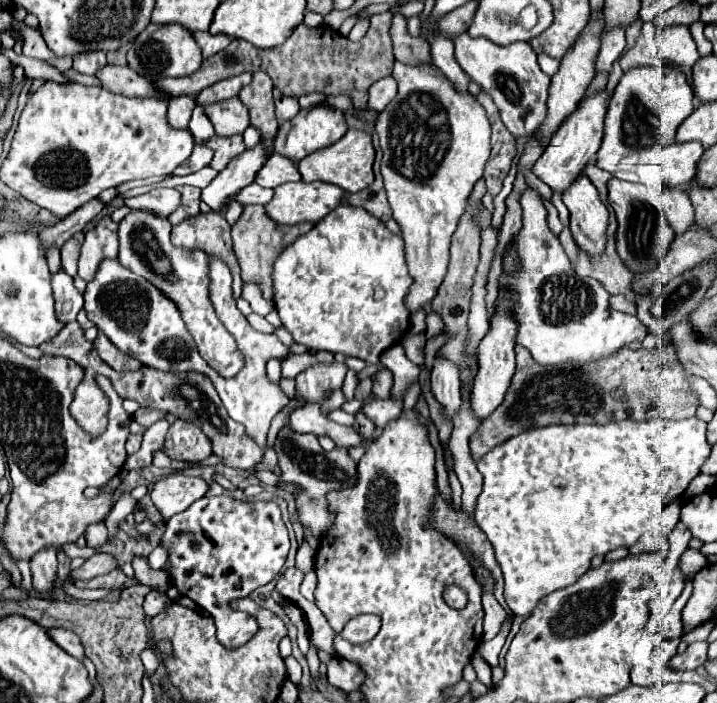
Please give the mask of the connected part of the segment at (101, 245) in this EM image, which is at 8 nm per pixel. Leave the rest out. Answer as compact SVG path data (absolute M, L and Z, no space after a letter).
M103 216L91 230L85 232L85 242L81 246L79 258L79 276L85 282L95 278L95 272L105 258L117 258L119 254L119 226L111 220L111 216Z

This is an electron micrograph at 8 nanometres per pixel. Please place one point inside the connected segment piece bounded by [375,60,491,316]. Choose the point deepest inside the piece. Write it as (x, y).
(435, 143)

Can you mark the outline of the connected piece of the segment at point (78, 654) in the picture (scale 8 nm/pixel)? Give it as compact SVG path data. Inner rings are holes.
M51 628L51 630L49 630L49 636L51 636L65 652L69 652L71 656L75 656L77 660L83 660L85 650L83 650L81 640L79 640L79 636L77 636L75 632L65 630L65 628Z

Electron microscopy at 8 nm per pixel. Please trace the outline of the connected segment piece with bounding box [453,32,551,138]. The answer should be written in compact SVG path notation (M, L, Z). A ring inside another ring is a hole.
M467 32L459 36L459 40L453 40L453 44L457 62L471 80L475 80L493 98L507 130L517 138L535 134L547 118L547 90L551 78L539 68L533 48L521 42L499 48L497 44L491 44L491 40L471 38Z

